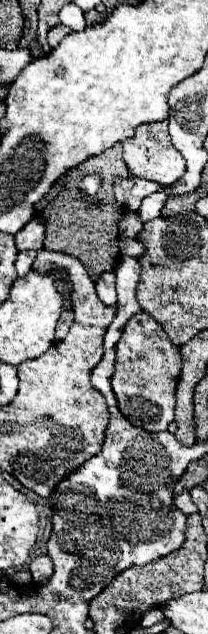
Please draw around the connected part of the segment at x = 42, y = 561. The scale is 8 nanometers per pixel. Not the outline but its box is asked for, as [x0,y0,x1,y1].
[29,556,53,584]

